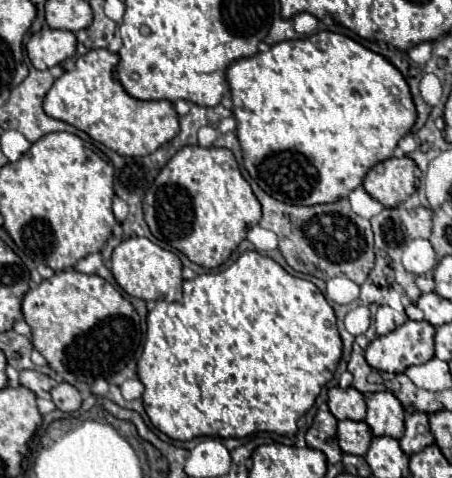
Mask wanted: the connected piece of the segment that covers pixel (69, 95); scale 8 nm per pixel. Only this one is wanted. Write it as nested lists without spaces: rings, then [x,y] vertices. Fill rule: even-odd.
[[[109,49],[87,51],[77,59],[73,71],[65,71],[53,83],[43,99],[43,109],[49,117],[85,131],[119,155],[149,155],[179,133],[179,117],[169,101],[139,101],[125,93],[115,75],[117,63],[119,55]]]

